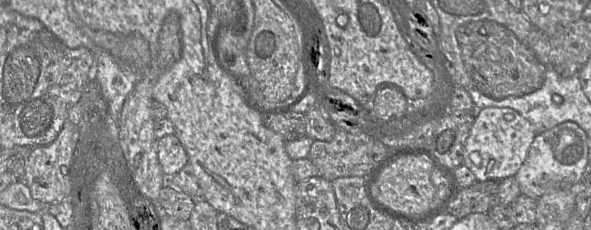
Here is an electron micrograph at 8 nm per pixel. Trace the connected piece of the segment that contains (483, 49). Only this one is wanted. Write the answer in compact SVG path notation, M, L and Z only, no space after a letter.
M491 20L471 21L459 26L456 38L464 65L474 86L494 100L523 96L538 90L544 83L546 67L535 53L512 31Z

